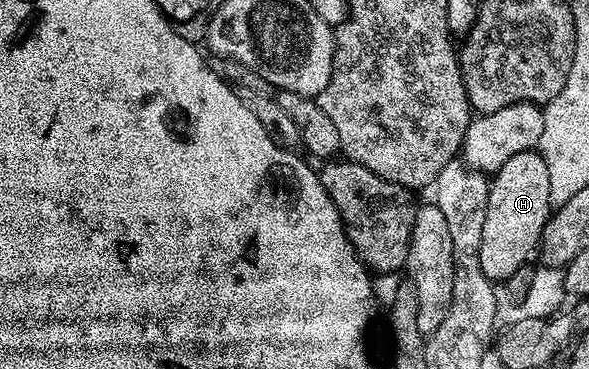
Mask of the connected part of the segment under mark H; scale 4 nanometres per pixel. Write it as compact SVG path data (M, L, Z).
M529 149L528 151L520 151L520 155L512 155L512 159L508 159L508 163L504 163L504 167L500 167L497 173L493 174L490 194L488 195L488 215L484 219L484 231L480 231L480 261L484 267L484 275L488 275L488 279L495 283L505 283L515 271L520 271L520 267L524 267L531 260L530 256L535 256L536 250L539 248L542 240L542 232L547 221L552 216L552 206L550 203L550 192L548 191L548 167L544 164L544 159L537 151Z

